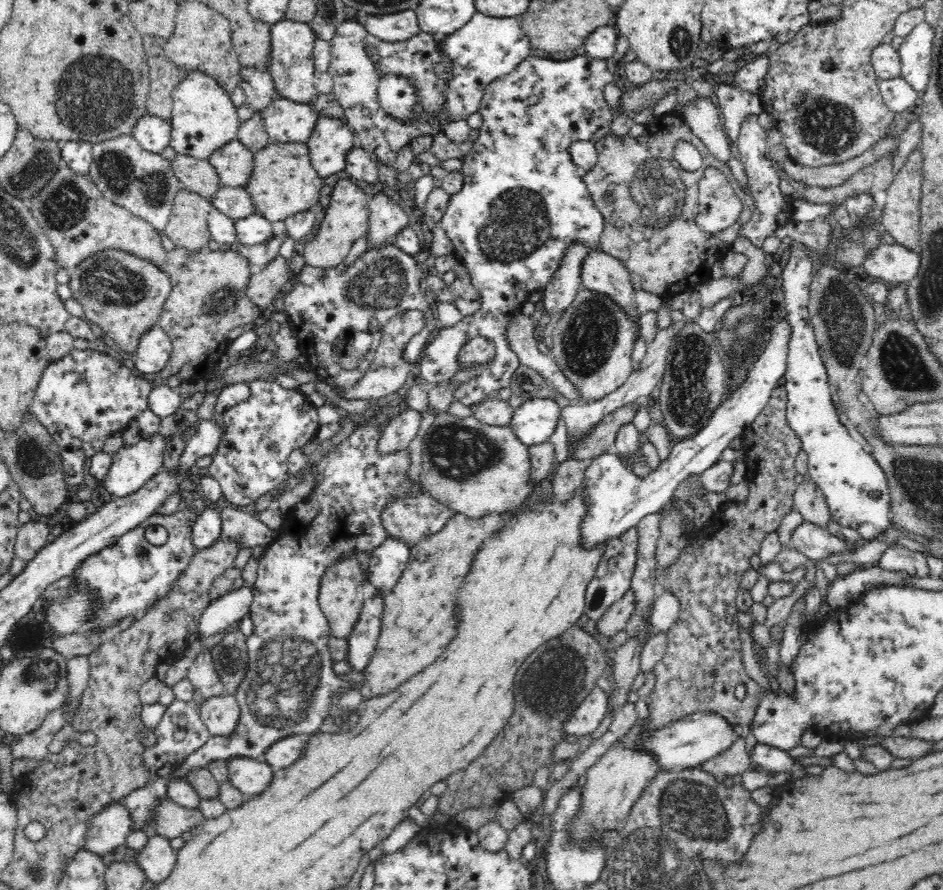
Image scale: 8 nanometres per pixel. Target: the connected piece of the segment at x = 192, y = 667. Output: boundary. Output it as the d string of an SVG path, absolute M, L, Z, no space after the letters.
M203 648L190 662L187 680L194 686L196 700L204 700L225 694L223 683L214 668L209 649Z

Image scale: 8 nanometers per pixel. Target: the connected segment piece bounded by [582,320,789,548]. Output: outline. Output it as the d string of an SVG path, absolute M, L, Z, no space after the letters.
M783 320L772 329L772 341L764 346L744 382L742 388L724 398L722 404L714 410L708 424L693 437L674 440L670 456L659 467L646 476L638 476L626 468L613 454L602 454L592 459L585 471L584 485L590 495L590 510L584 518L584 540L587 548L602 544L611 538L620 536L648 514L657 513L672 497L674 489L692 474L702 474L720 462L722 452L734 436L743 434L745 428L754 422L760 411L766 406L776 381L784 376L787 365L789 326Z

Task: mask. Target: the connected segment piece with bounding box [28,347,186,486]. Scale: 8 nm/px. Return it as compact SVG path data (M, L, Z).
M89 347L86 350L72 349L62 358L52 360L42 371L28 412L36 416L52 435L61 455L65 481L69 486L74 486L74 484L83 482L82 463L84 458L90 459L91 456L100 453L104 440L108 436L117 430L123 430L129 420L136 418L140 411L149 407L149 394L154 388L161 384L177 390L177 387L184 382L186 380L172 374L165 379L138 376L128 366L108 355L106 351L100 352Z

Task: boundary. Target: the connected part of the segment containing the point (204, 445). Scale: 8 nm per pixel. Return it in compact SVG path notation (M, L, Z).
M199 420L191 433L186 448L179 456L181 470L189 470L197 458L213 454L221 437L220 426L214 421Z

